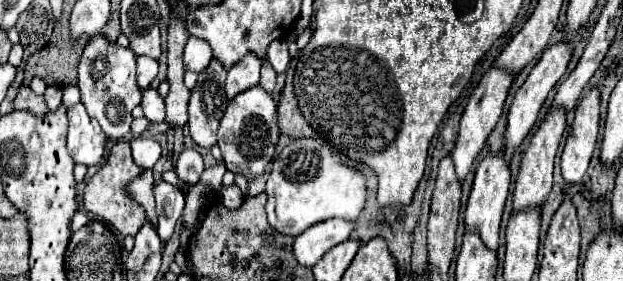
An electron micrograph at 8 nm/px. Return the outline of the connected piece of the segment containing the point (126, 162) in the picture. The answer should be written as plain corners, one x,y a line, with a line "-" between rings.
118,142
114,148
112,148
112,154
110,158
106,160
106,164
94,174
94,178
86,184
86,190
84,190
84,208
86,212
90,214
96,214
100,216
102,220
110,222
122,236
128,236
128,234
136,234
144,220
146,220
146,214
144,214
144,208
134,202
134,200
126,200
126,184
136,180
138,174
142,170
134,164
132,160
132,154
130,154
130,144
128,142

